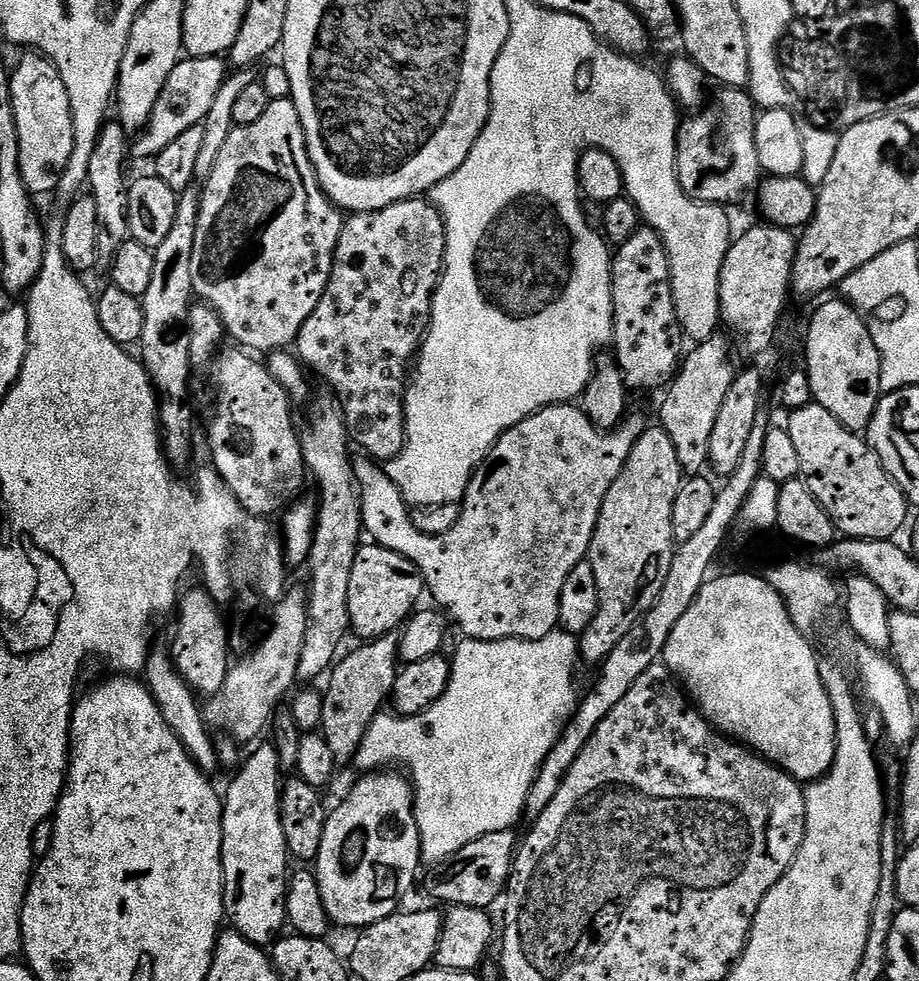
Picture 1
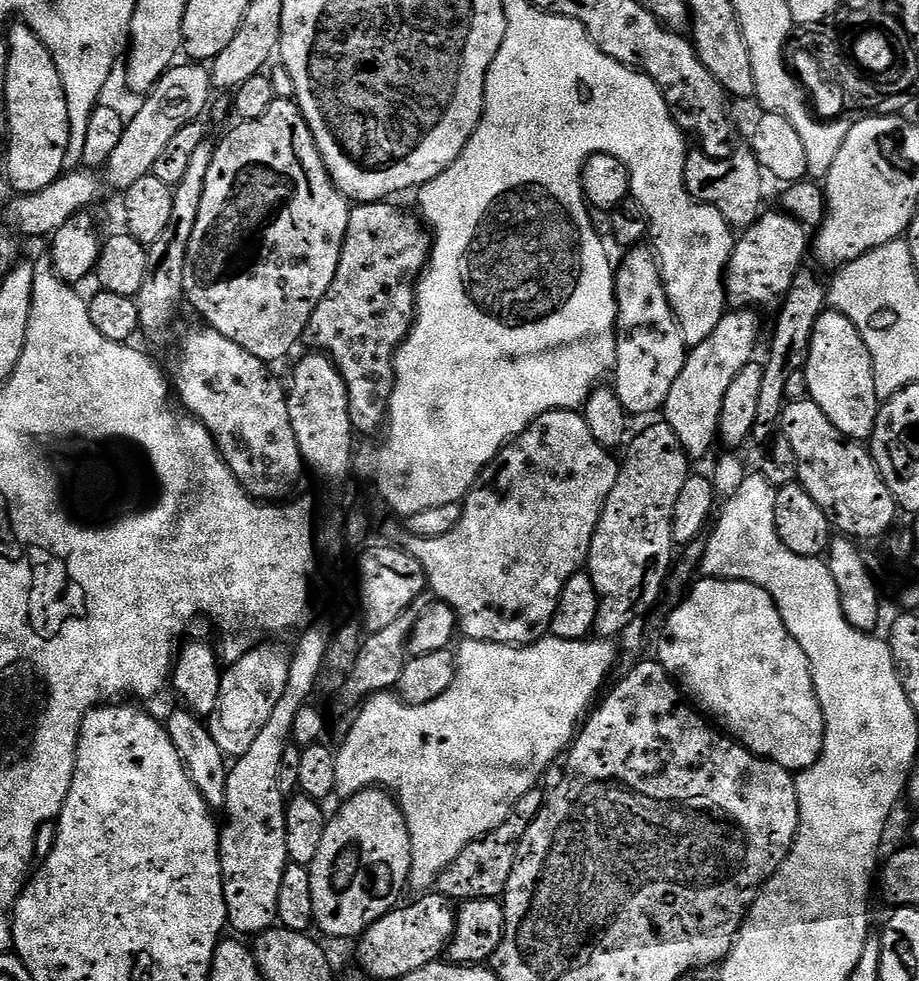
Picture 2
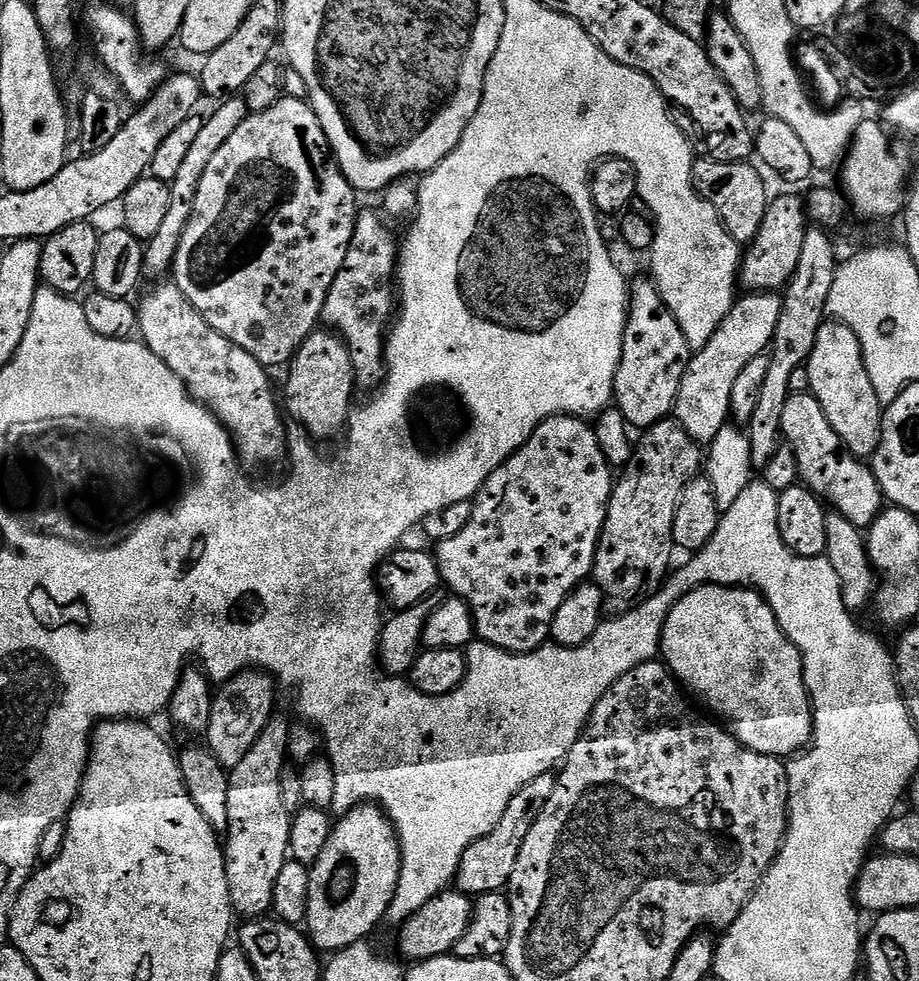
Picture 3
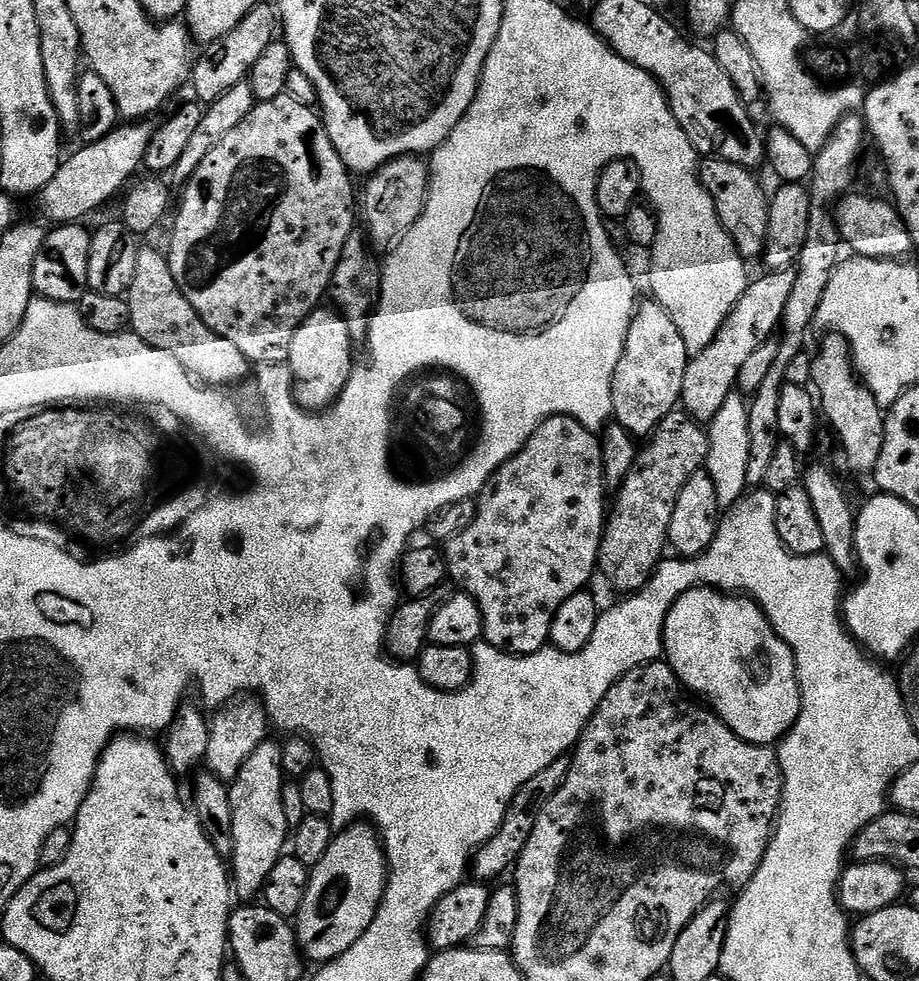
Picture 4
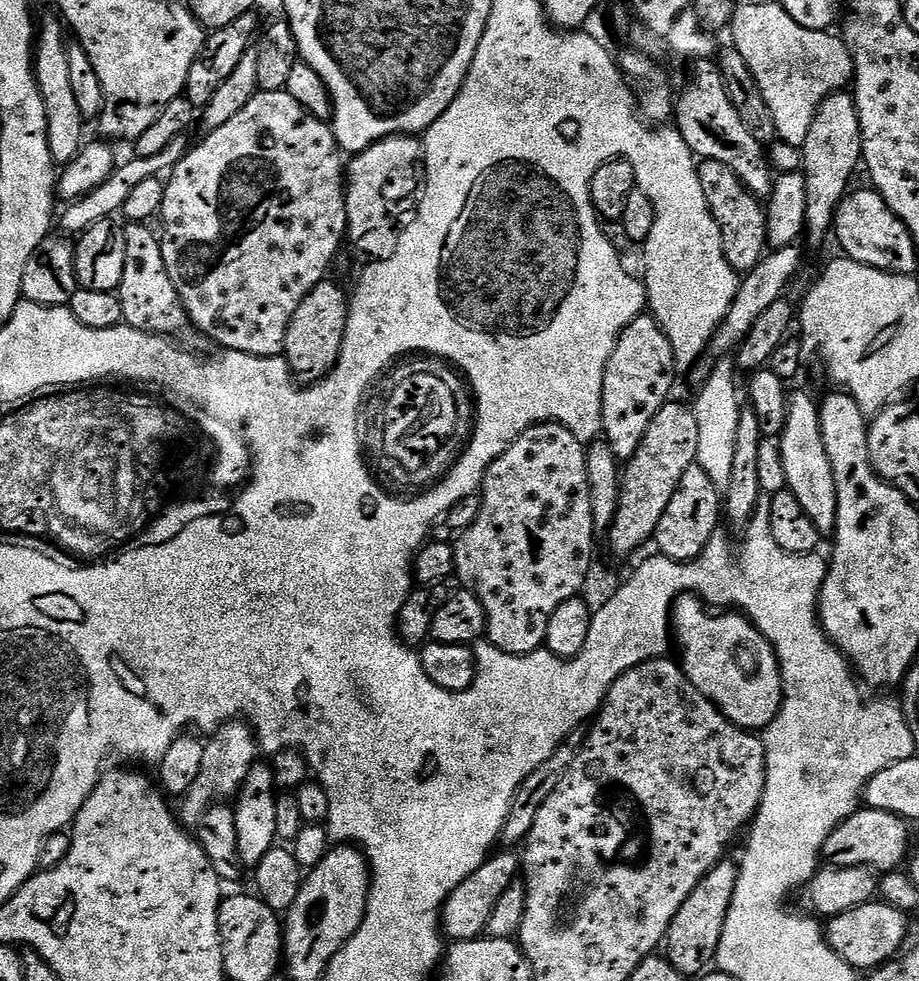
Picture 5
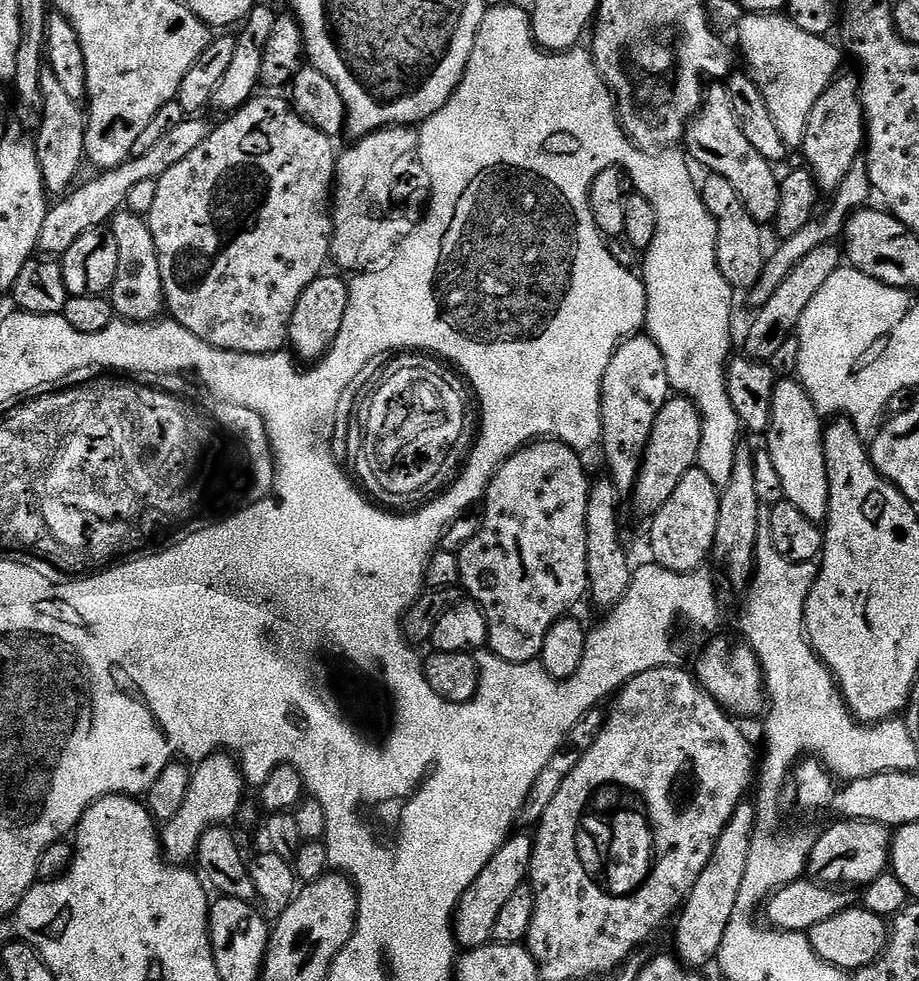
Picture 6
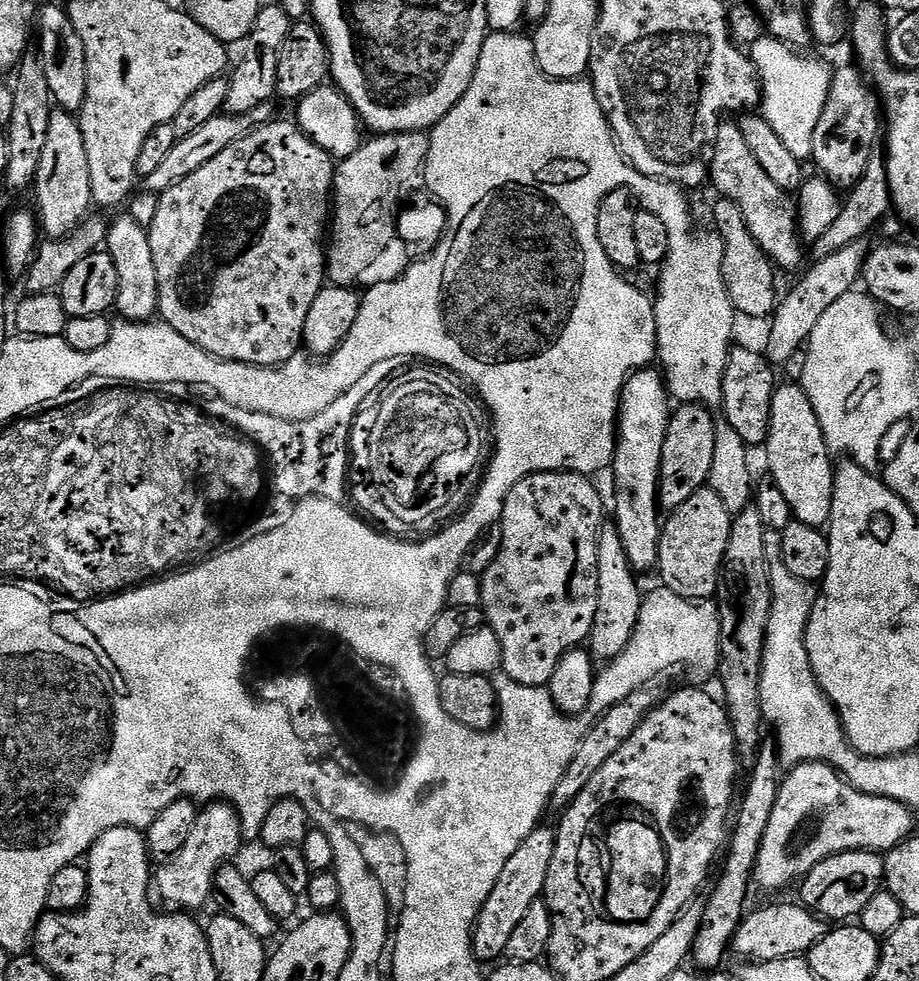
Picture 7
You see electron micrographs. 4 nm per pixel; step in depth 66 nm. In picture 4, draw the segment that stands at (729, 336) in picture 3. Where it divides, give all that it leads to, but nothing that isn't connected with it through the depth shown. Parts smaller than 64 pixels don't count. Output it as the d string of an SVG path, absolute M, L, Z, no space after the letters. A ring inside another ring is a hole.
M795 271L768 272L751 281L742 298L730 310L726 322L714 334L714 342L706 346L706 350L695 353L686 366L686 378L682 382L680 404L697 424L708 426L715 418L728 395L736 388L738 370L766 341L773 339L780 328L780 319L786 310L786 302L790 298L790 289L794 287Z

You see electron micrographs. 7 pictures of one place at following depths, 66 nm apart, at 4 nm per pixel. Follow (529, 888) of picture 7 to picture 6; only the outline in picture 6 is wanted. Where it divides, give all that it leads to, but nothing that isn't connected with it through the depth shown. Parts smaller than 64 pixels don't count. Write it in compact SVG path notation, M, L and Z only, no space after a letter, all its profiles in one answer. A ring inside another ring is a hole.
M513 835L508 843L500 848L496 857L488 864L488 869L482 873L475 884L460 900L460 906L454 913L454 931L456 943L463 949L482 948L494 936L494 924L498 922L498 914L514 894L529 879L532 870L532 854L534 840L530 835ZM524 880L524 881L523 881Z

